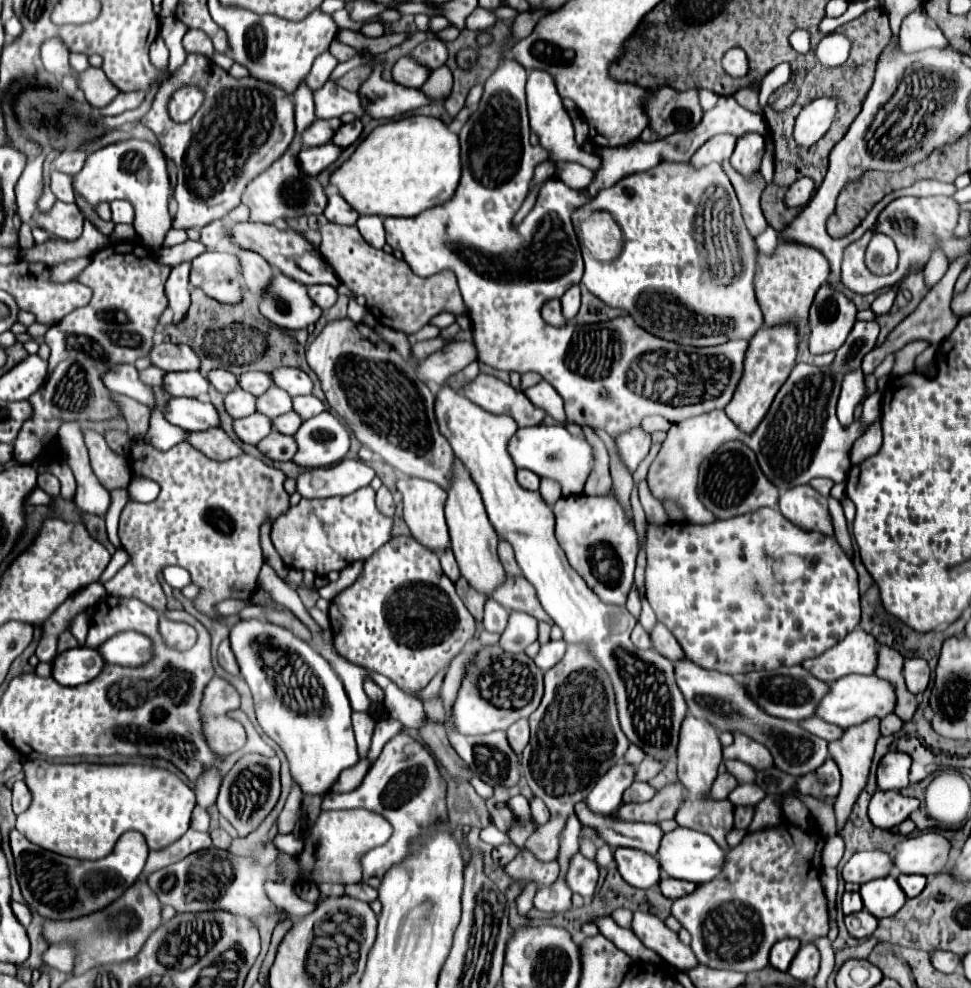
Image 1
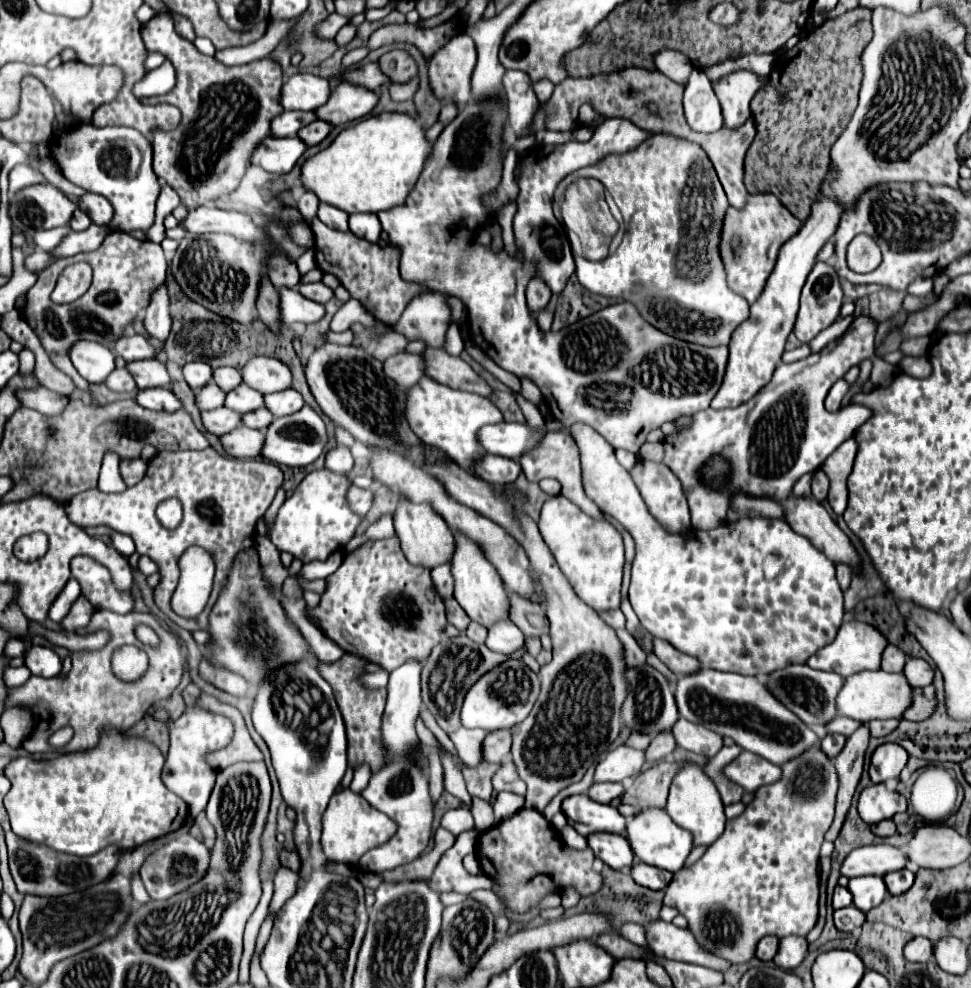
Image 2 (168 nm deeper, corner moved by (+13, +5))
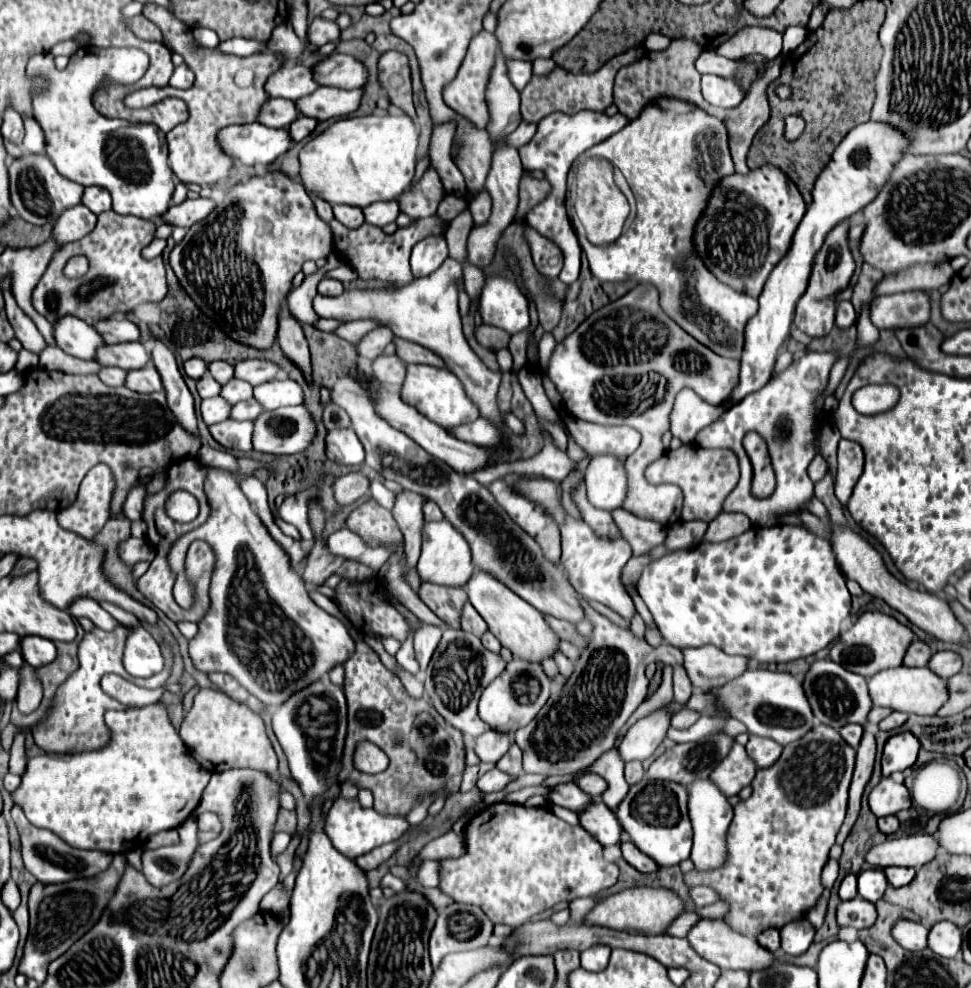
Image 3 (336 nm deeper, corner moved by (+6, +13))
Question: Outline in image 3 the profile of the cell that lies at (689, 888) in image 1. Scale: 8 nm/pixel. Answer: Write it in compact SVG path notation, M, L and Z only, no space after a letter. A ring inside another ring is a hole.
M623 842L621 844L621 852L623 852L623 858L631 866L635 866L639 872L643 872L643 874L653 874L653 872L659 870L659 866L655 864L655 860L647 858L639 848L635 848L633 842Z

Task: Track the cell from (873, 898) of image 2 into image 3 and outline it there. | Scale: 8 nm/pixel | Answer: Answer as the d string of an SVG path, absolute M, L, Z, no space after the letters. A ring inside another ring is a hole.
M863 870L857 874L857 880L859 880L859 896L869 902L877 902L889 886L883 870Z

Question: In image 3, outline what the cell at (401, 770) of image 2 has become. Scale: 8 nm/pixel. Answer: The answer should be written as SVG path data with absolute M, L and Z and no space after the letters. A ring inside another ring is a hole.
M423 624L417 632L415 632L415 638L413 638L413 646L415 646L415 660L419 662L419 674L425 672L437 644L441 640L441 628L437 626L427 626Z

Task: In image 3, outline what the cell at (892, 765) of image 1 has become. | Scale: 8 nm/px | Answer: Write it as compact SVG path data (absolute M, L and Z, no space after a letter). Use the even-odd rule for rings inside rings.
M901 732L901 734L891 736L883 750L883 760L881 760L883 776L891 776L897 770L903 772L903 770L911 768L917 760L919 748L921 748L921 744L911 732Z

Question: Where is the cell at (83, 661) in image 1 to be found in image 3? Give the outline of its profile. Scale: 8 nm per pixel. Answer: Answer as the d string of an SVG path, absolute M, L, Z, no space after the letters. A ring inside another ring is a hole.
M25 636L21 640L21 654L27 664L31 664L33 668L41 668L57 658L57 648L51 640L39 636Z

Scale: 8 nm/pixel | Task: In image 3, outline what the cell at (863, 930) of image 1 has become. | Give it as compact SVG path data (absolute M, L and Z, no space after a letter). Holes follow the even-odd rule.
M861 896L841 902L837 908L837 922L839 926L853 926L857 930L869 928L877 918L875 904L863 900Z

